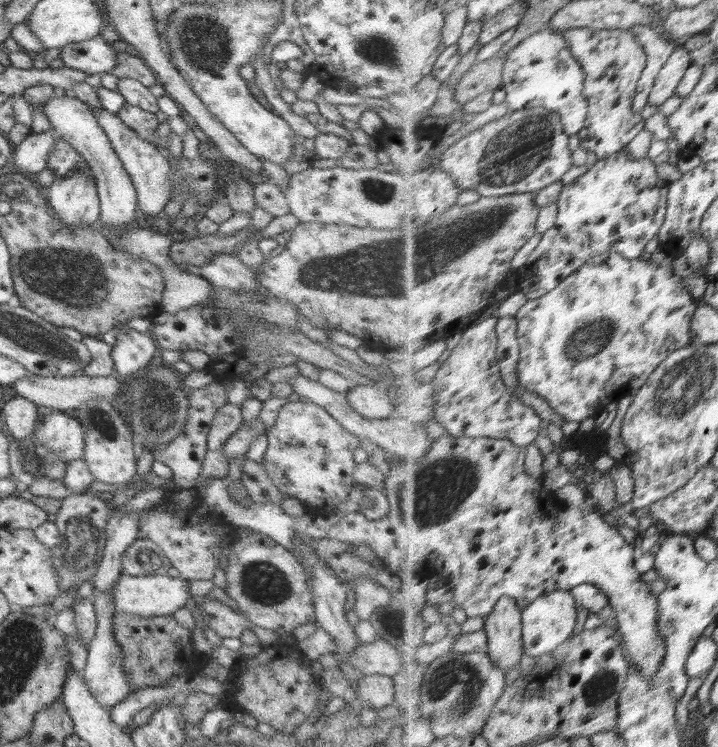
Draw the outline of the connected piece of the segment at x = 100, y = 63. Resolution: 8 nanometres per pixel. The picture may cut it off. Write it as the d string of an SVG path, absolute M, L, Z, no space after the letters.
M103 38L68 43L60 47L60 62L66 68L82 70L87 74L110 72L116 65L116 52Z

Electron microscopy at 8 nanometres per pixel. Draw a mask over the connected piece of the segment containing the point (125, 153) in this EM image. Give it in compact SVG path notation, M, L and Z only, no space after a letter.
M89 106L92 114L96 116L98 126L108 136L110 144L118 159L122 162L124 171L130 176L137 197L137 210L140 210L151 222L156 222L164 217L164 208L168 203L171 181L169 178L170 168L165 158L151 141L138 135L120 120L117 113L112 113L104 107L94 108Z

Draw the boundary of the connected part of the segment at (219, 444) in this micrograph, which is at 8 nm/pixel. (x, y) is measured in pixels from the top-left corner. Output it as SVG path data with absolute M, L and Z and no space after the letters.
M226 401L222 407L218 408L212 419L207 435L207 450L223 450L223 445L228 441L228 438L242 426L242 420L242 410L238 405Z

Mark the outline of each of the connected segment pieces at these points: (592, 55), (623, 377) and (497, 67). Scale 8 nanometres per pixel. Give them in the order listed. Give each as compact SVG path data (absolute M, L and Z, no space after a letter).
M570 28L562 30L572 43L574 54L577 59L584 63L589 71L589 78L586 78L586 100L590 101L589 115L584 130L579 132L581 141L580 148L593 152L597 159L607 159L614 157L614 154L621 153L643 130L646 120L642 114L634 110L634 101L638 96L638 89L642 75L644 74L648 62L649 54L642 42L638 42L638 34L634 34L631 29L596 30L595 28Z
M602 253L590 259L578 272L570 275L558 288L552 293L546 294L546 297L529 300L529 302L520 310L517 315L519 320L518 338L521 346L520 366L518 366L518 375L520 375L520 385L528 387L530 391L540 393L546 397L552 407L560 414L566 415L572 424L577 424L588 420L588 418L599 418L606 406L610 402L618 401L628 394L634 394L647 382L653 372L676 350L687 347L694 340L692 333L692 320L694 320L697 311L702 306L698 300L694 299L693 291L690 286L686 286L685 280L676 276L672 265L659 267L650 260L629 259L624 255L613 253Z
M500 58L477 61L461 79L460 84L453 87L455 99L464 107L485 92L500 88L503 86L502 68L504 68L504 60Z

